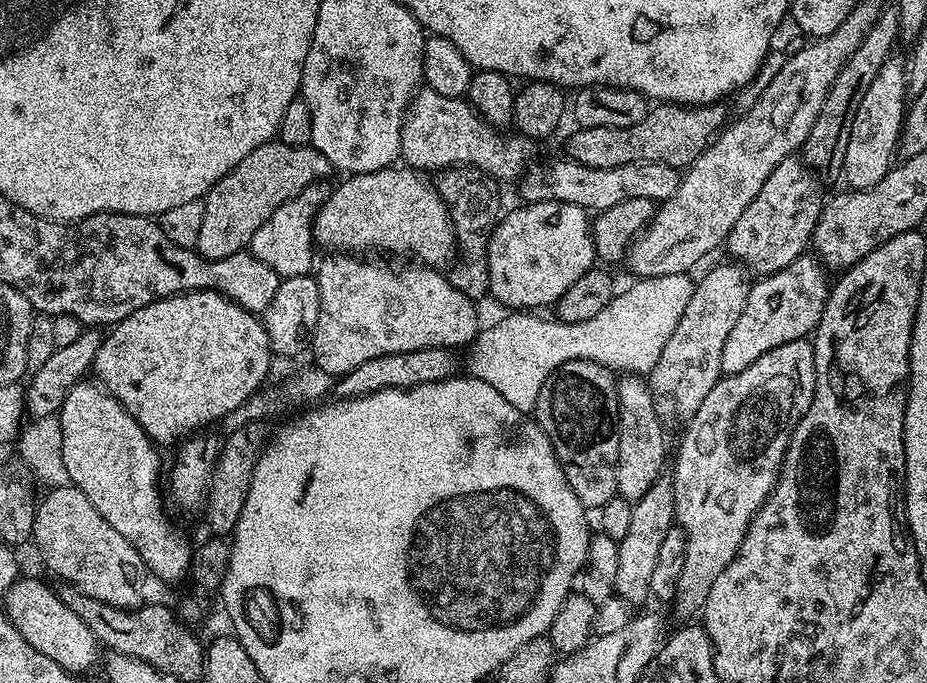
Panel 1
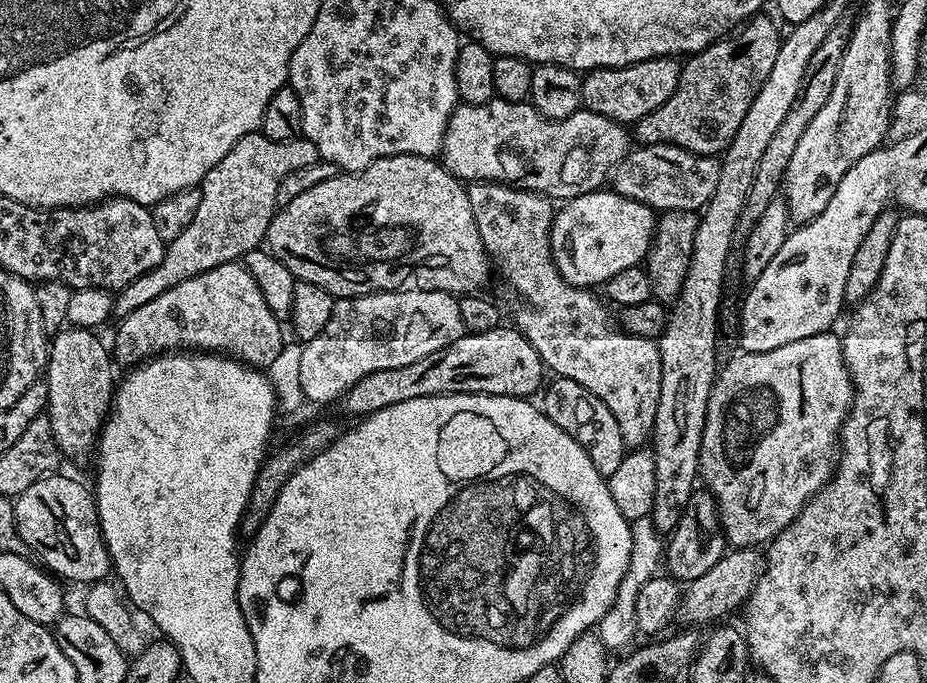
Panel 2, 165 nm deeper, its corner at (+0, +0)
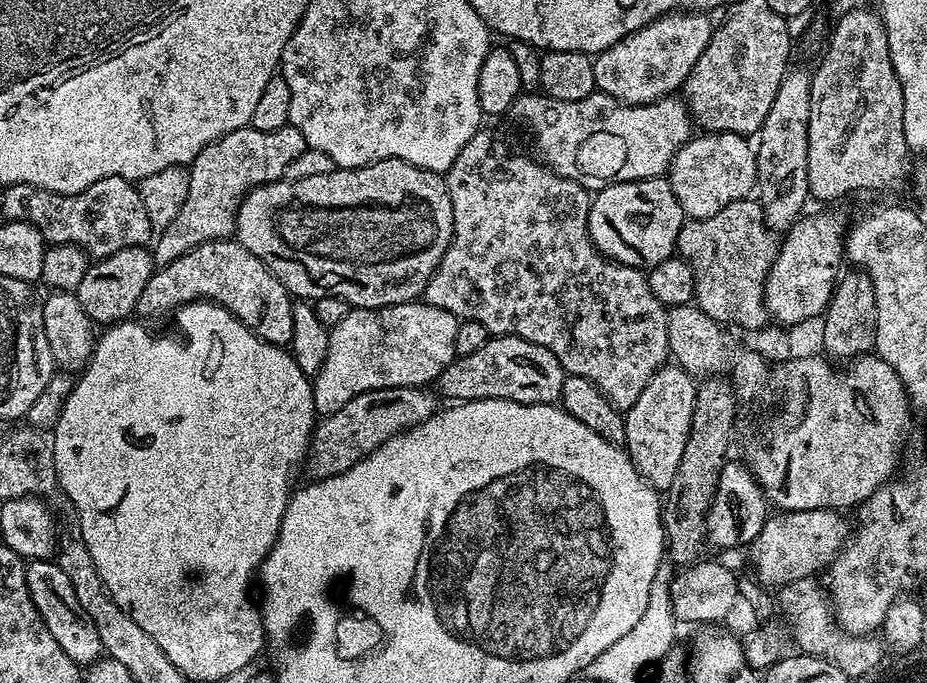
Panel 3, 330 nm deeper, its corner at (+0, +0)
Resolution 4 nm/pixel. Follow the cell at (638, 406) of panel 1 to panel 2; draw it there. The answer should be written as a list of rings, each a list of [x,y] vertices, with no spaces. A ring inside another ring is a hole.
[[[485,180],[469,183],[467,190],[470,206],[474,210],[474,222],[478,222],[478,234],[482,234],[489,261],[495,267],[496,264],[500,267],[501,278],[528,303],[528,308],[520,308],[516,312],[516,331],[527,338],[534,350],[538,350],[540,361],[553,377],[578,382],[578,386],[586,386],[586,390],[590,390],[594,398],[602,398],[602,402],[606,402],[606,410],[614,414],[618,430],[622,430],[625,449],[643,449],[649,443],[658,414],[658,398],[662,394],[662,358],[659,343],[635,336],[616,326],[611,328],[607,324],[605,301],[600,301],[595,296],[595,291],[576,288],[564,281],[556,268],[554,253],[550,247],[554,204],[547,196],[528,192],[524,188],[514,188],[511,184],[491,184]]]

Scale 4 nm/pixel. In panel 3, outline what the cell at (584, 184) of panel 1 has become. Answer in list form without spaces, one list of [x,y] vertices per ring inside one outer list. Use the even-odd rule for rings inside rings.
[[[705,131],[693,135],[678,149],[666,179],[688,220],[710,218],[730,202],[753,195],[756,188],[756,149],[749,137],[738,133]]]

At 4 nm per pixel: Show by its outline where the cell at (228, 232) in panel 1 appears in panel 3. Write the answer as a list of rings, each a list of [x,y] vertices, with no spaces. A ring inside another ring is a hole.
[[[249,126],[210,142],[192,159],[186,202],[182,202],[182,210],[178,210],[174,222],[155,237],[150,248],[153,261],[157,265],[169,264],[206,242],[229,239],[236,231],[236,212],[244,195],[258,186],[284,179],[286,166],[290,166],[305,147],[300,131],[291,126],[269,132]]]

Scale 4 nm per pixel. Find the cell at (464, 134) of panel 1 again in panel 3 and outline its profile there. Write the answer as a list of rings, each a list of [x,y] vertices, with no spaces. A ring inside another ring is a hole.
[[[597,91],[578,102],[556,100],[547,94],[521,94],[512,104],[510,116],[511,119],[524,120],[525,126],[532,131],[532,140],[540,151],[539,159],[547,167],[562,178],[570,178],[589,190],[631,180],[663,177],[678,149],[694,135],[694,121],[688,105],[675,95],[665,96],[654,104],[619,104],[606,93]]]

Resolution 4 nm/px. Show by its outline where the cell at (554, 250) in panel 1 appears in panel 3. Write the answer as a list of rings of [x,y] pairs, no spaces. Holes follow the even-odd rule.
[[[667,179],[631,180],[611,184],[593,195],[588,233],[600,255],[631,268],[647,270],[673,259],[676,239],[686,221]]]

